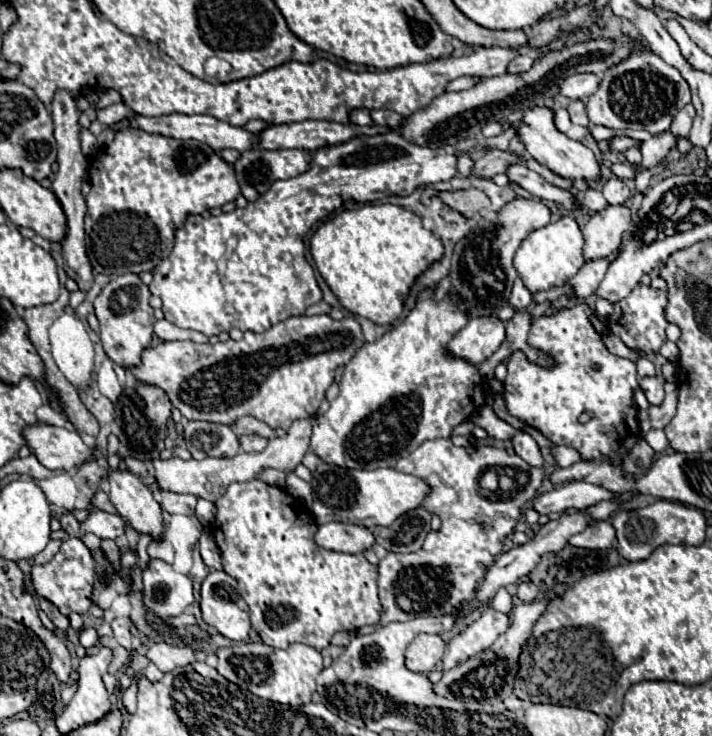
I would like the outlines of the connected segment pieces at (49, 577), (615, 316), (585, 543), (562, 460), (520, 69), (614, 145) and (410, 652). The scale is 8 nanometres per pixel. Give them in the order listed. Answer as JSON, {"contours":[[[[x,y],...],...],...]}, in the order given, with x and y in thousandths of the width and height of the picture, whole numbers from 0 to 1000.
{"contours":[[[[105,728],[94,731],[72,764],[60,769],[49,766],[44,772],[44,783],[46,783],[46,796],[52,807],[72,815],[88,834],[97,834],[97,832],[119,834],[125,829],[128,802],[133,791],[133,764],[131,764],[125,745],[117,739],[117,734]]],[[[895,386],[892,394],[881,405],[861,413],[861,427],[855,429],[855,446],[883,473],[889,473],[900,481],[909,481],[909,484],[926,481],[928,470],[937,465],[937,457],[934,457],[934,446],[940,443],[940,438],[934,432],[937,410],[940,410],[937,394],[923,394],[923,391],[914,391],[906,386]]],[[[833,709],[819,723],[799,731],[802,742],[827,745],[827,747],[853,747],[864,736],[864,717],[855,709]]],[[[782,606],[782,609],[777,609],[777,617],[779,617],[782,630],[785,630],[788,636],[796,636],[796,633],[819,625],[816,617],[813,617],[808,609],[799,609],[799,606]]],[[[726,76],[726,79],[721,79],[715,84],[712,98],[715,101],[735,101],[735,98],[746,95],[746,90],[749,90],[749,79],[746,76]]],[[[864,185],[864,188],[855,190],[855,204],[858,207],[875,209],[875,207],[881,207],[889,198],[900,198],[900,193],[897,190],[889,190],[889,188],[881,188],[881,185]]],[[[588,861],[588,864],[583,864],[583,870],[572,880],[569,905],[577,913],[603,916],[605,910],[614,908],[614,899],[619,899],[622,880],[625,880],[625,872],[617,864]]]]}

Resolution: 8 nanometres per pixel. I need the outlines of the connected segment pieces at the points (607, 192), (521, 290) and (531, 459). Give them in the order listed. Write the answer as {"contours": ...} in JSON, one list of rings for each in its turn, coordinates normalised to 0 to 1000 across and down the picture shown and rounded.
{"contours":[[[[858,242],[847,250],[847,266],[855,277],[878,277],[886,269],[886,258],[878,253],[875,245]]],[[[726,378],[723,380],[723,389],[721,389],[721,397],[718,397],[718,416],[723,421],[735,421],[743,413],[746,413],[746,397],[735,386],[735,378]]],[[[729,584],[721,595],[721,609],[723,609],[723,617],[732,620],[740,630],[746,633],[763,633],[763,620],[760,620],[760,611],[754,606],[754,601],[746,595],[746,590]]]]}

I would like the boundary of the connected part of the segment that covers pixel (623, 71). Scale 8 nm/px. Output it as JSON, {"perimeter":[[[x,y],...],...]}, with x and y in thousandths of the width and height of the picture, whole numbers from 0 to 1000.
{"perimeter":[[[900,46],[883,49],[892,60],[892,68],[883,79],[872,82],[867,90],[850,95],[850,106],[841,114],[841,122],[827,130],[824,155],[833,168],[844,168],[861,177],[892,174],[909,179],[940,177],[951,152],[971,139],[971,125],[962,106],[945,90],[934,87],[920,71],[909,65],[909,57]]]}

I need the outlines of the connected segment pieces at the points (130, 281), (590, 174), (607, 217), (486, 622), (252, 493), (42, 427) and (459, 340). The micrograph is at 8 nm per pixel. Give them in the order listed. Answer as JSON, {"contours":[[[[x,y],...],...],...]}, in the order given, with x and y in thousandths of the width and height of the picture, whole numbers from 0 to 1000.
{"contours":[[[[192,372],[159,375],[153,386],[142,394],[142,399],[133,405],[133,427],[142,440],[139,457],[147,481],[173,500],[190,497],[190,492],[195,492],[195,481],[212,467],[218,429],[215,429],[215,418],[209,416],[209,405],[212,397]]],[[[751,144],[749,149],[740,149],[735,158],[735,168],[726,177],[726,182],[735,188],[735,196],[740,207],[760,223],[777,231],[779,236],[796,242],[796,245],[822,245],[824,250],[841,250],[844,245],[844,226],[836,217],[833,207],[819,198],[816,193],[799,190],[794,182],[788,182],[777,168],[777,149],[765,144]]],[[[853,280],[850,285],[836,288],[819,310],[822,353],[827,356],[858,348],[869,337],[872,318],[881,313],[883,302],[886,288],[878,280]]],[[[684,826],[670,845],[664,845],[662,851],[656,851],[656,856],[633,867],[622,894],[622,910],[633,910],[656,894],[684,883],[695,872],[695,867],[706,861],[712,853],[715,837],[692,826]]],[[[358,649],[358,652],[350,652],[350,655],[327,655],[319,660],[316,671],[302,682],[305,688],[305,701],[302,701],[302,712],[299,712],[299,731],[310,747],[310,758],[313,758],[313,774],[330,785],[336,791],[336,796],[341,796],[344,802],[344,813],[347,813],[347,821],[350,821],[350,829],[353,829],[353,851],[355,856],[367,864],[367,870],[383,880],[403,880],[406,875],[412,872],[423,872],[423,875],[431,875],[431,878],[440,878],[445,883],[454,883],[462,878],[462,870],[471,859],[479,859],[479,856],[504,856],[507,851],[513,848],[527,848],[532,845],[532,837],[535,837],[535,821],[532,821],[532,813],[529,813],[529,769],[518,766],[515,758],[510,753],[482,753],[482,750],[468,750],[468,747],[456,747],[451,745],[445,736],[442,736],[442,723],[445,723],[445,709],[437,704],[434,693],[426,688],[426,682],[420,682],[417,677],[406,674],[400,666],[389,663],[389,660],[381,660],[381,658],[372,658],[369,652]]],[[[49,573],[35,579],[29,590],[52,625],[69,639],[100,639],[128,620],[105,584]]],[[[698,429],[662,432],[628,467],[628,478],[664,497],[684,489],[709,462],[709,440]]]]}

